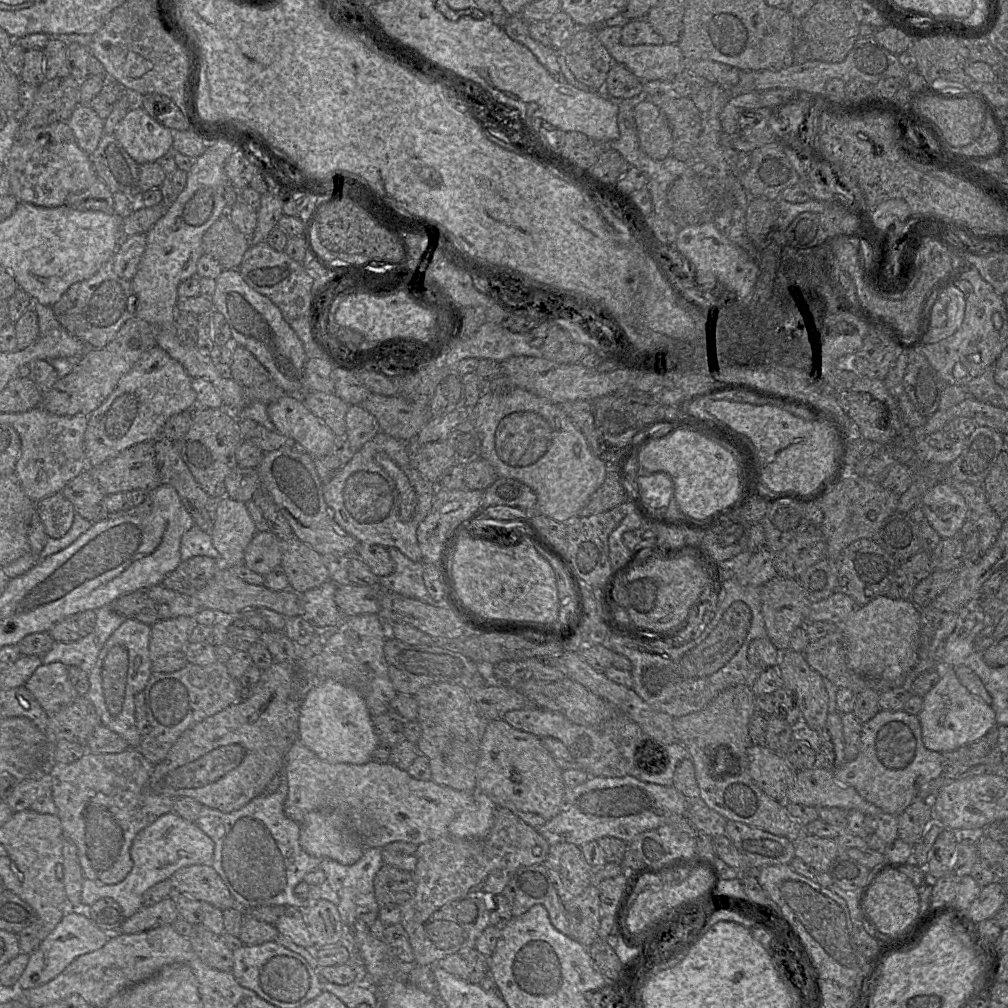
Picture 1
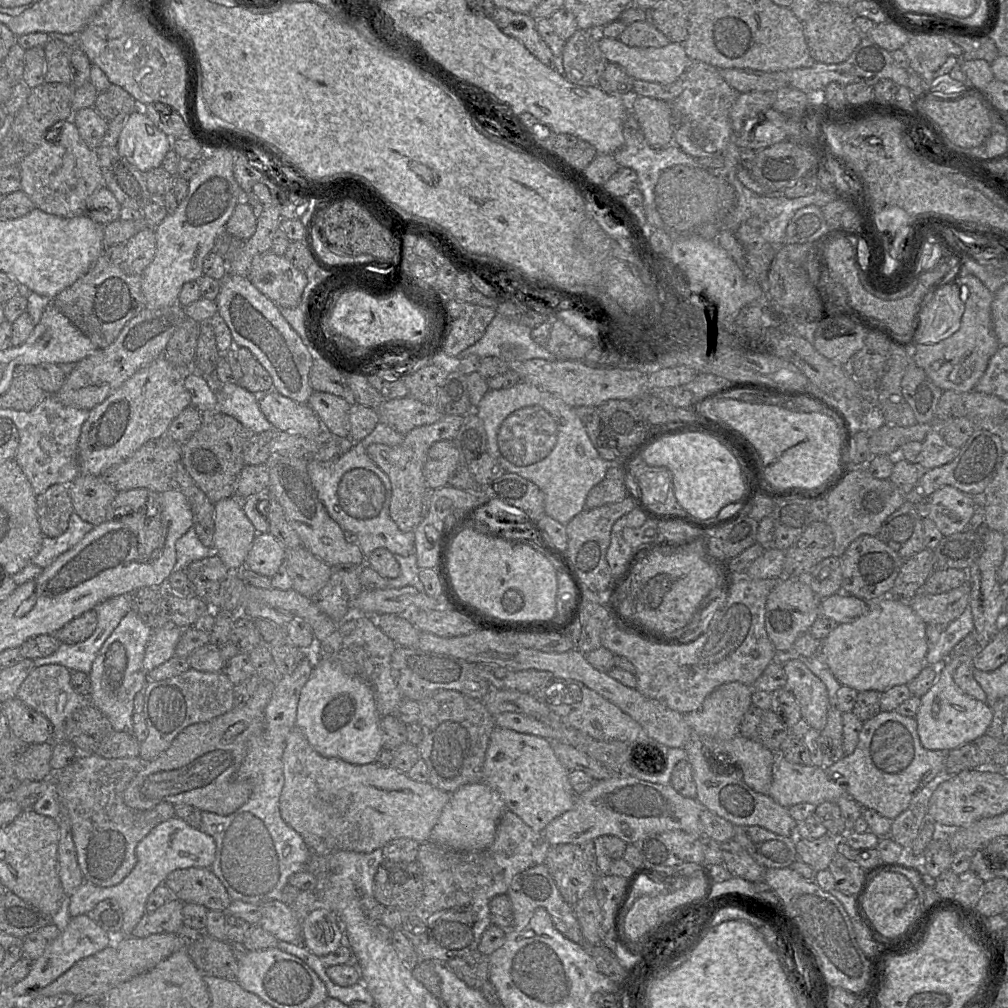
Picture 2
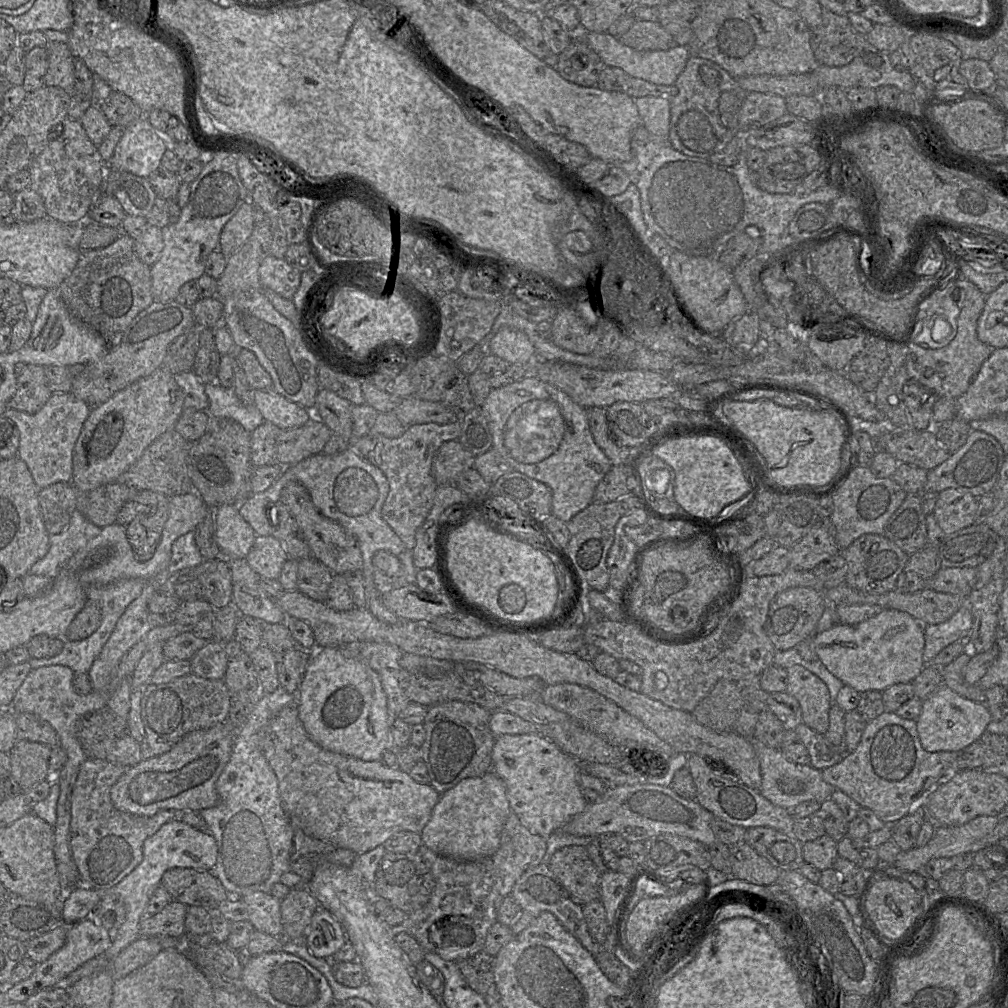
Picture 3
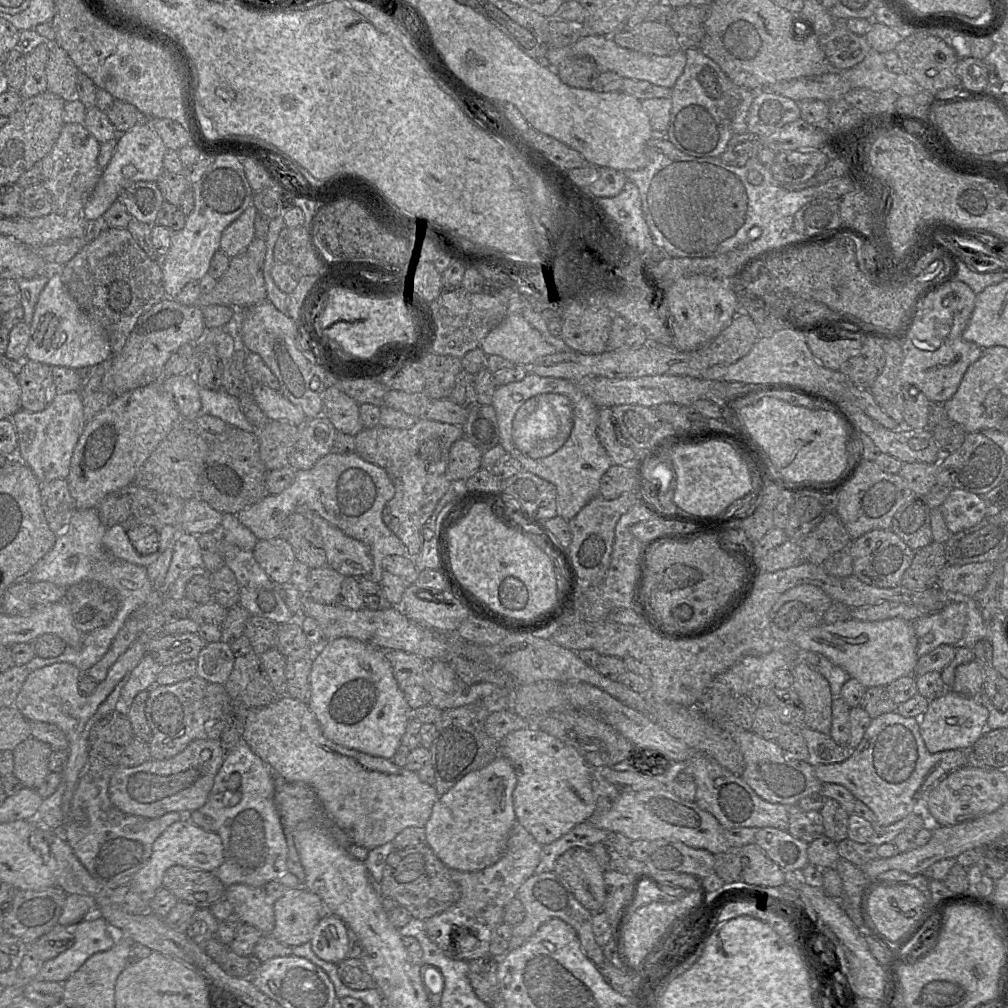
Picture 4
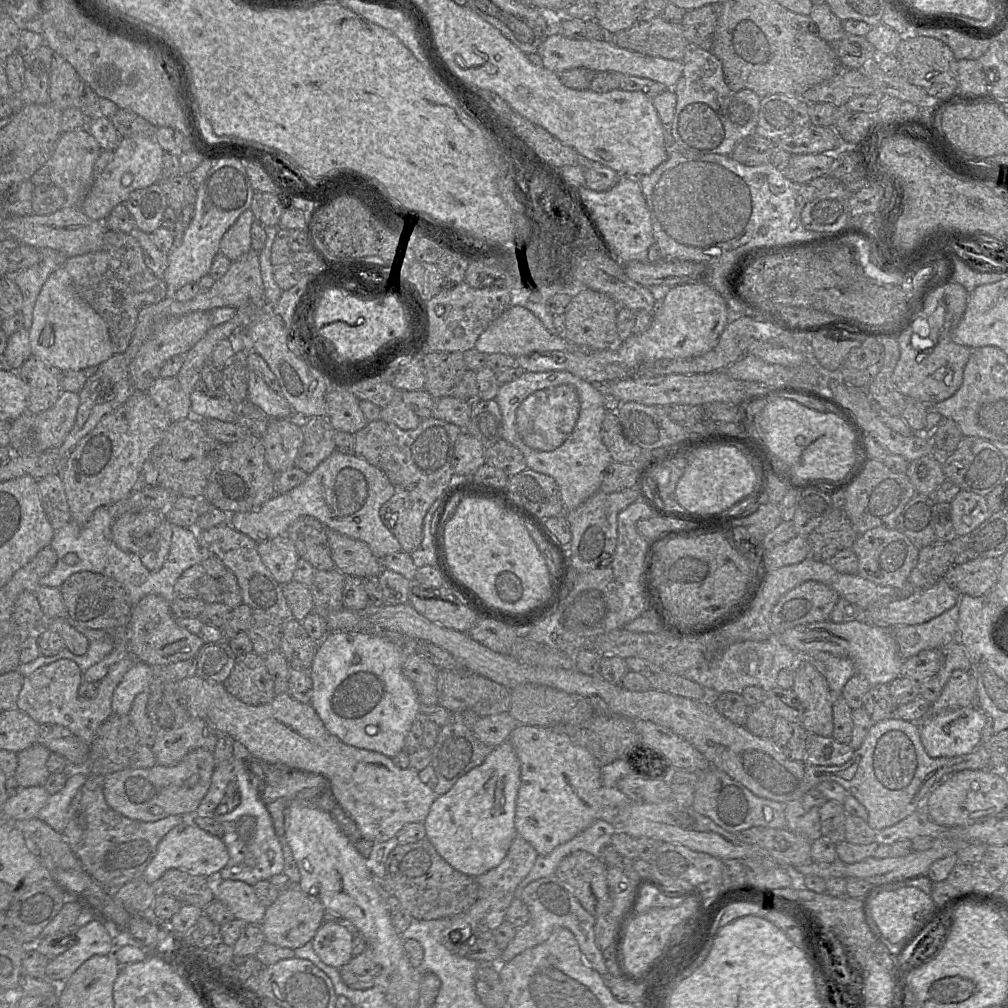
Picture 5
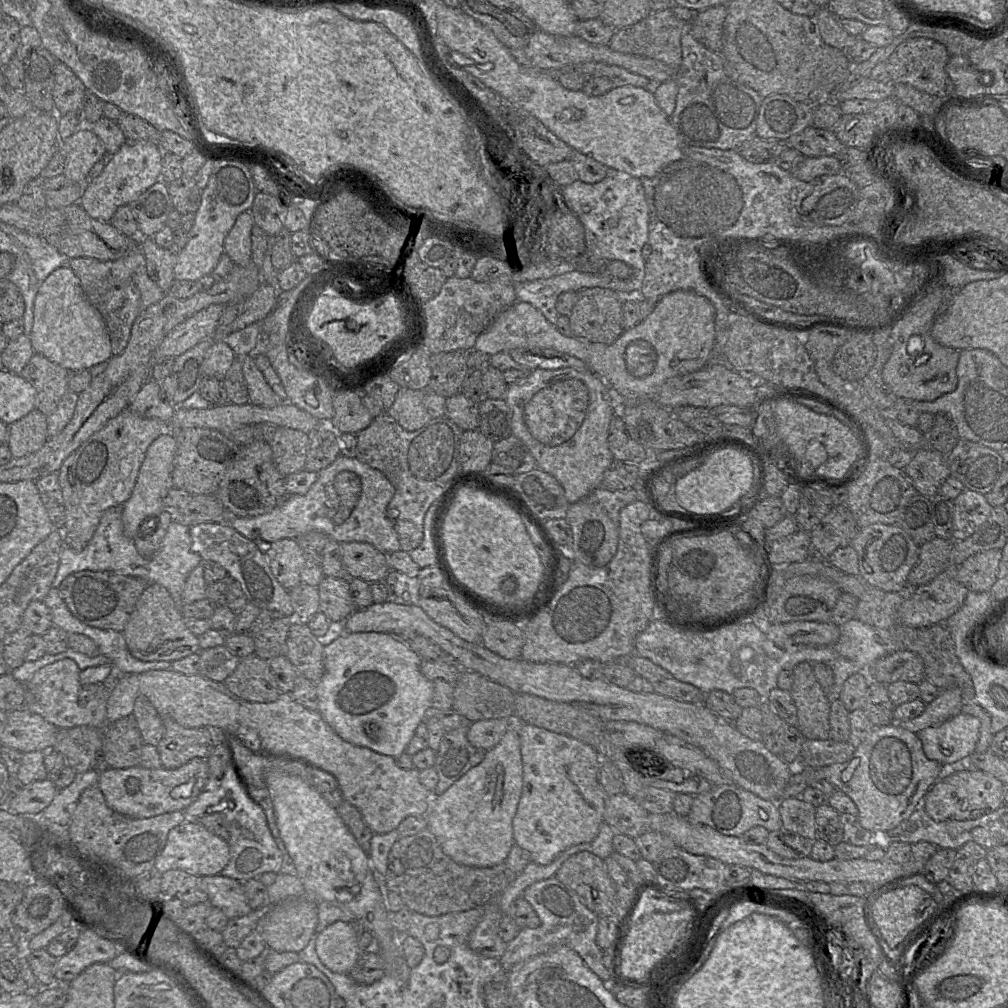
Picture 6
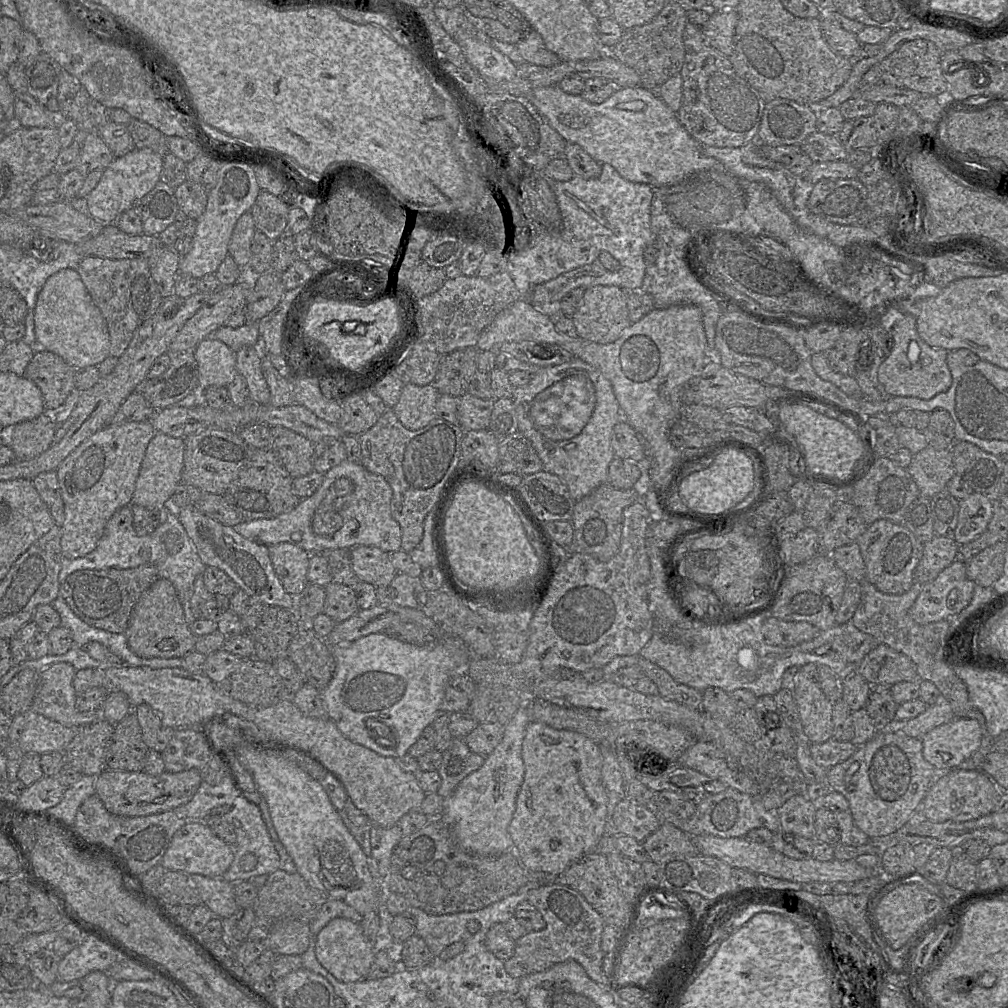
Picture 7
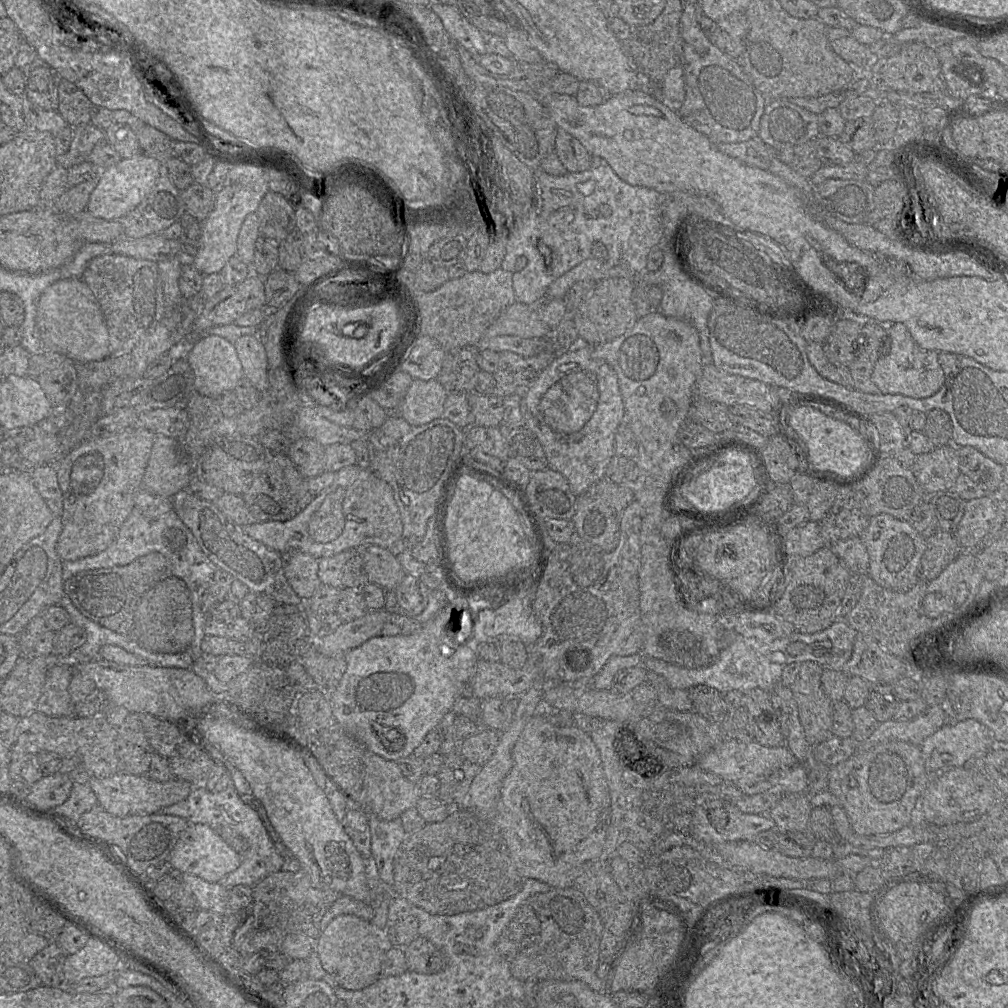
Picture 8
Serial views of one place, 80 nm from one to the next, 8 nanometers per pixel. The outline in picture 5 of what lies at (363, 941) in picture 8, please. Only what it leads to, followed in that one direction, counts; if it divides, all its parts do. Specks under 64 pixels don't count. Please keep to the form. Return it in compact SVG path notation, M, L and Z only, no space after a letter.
M324 921L312 939L315 953L323 963L340 968L352 955L352 934L348 928L335 921Z

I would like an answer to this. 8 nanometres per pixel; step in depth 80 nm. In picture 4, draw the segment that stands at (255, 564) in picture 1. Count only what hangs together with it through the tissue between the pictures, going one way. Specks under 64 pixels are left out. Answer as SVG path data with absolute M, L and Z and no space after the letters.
M283 537L258 540L253 555L273 582L290 582L296 557L292 546Z

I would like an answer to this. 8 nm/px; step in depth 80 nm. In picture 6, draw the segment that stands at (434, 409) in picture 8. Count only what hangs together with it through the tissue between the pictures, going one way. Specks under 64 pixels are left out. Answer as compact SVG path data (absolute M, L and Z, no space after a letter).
M400 387L392 406L385 412L405 430L416 431L431 419L424 407L425 395L426 390Z

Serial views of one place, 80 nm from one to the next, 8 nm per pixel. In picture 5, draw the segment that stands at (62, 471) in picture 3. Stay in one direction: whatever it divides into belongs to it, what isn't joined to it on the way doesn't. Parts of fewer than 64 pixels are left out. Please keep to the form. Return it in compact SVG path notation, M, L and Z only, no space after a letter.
M62 391L53 407L34 415L35 451L63 443L75 424L79 403L78 393Z

